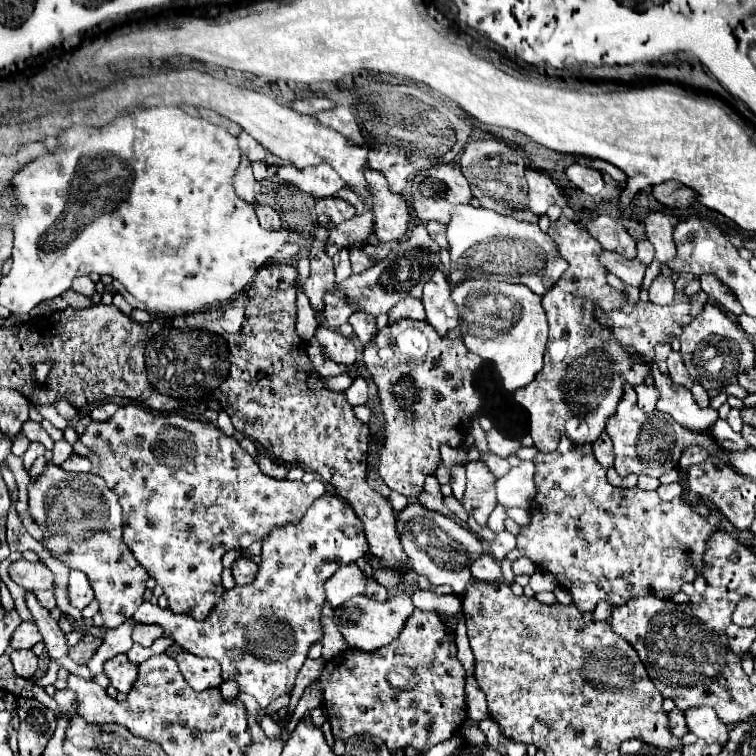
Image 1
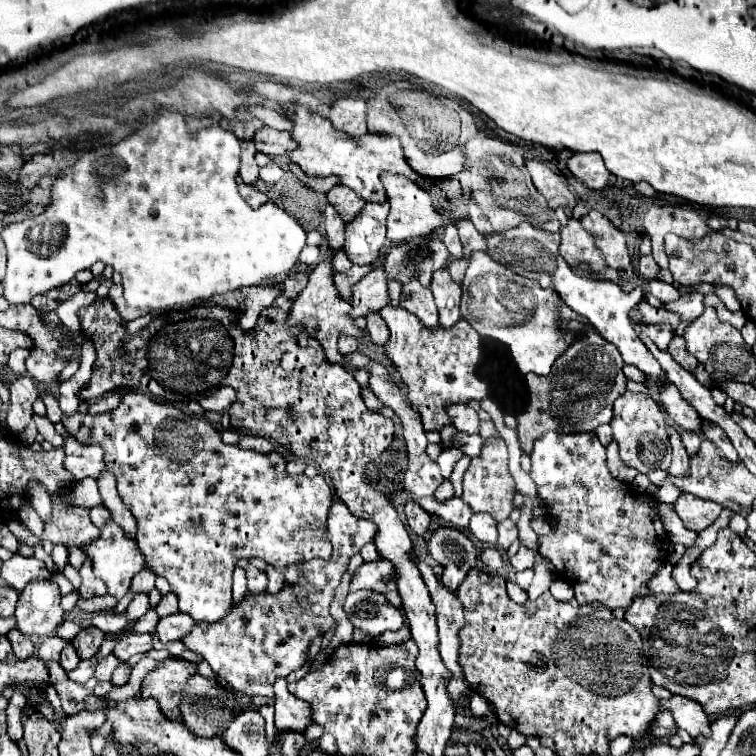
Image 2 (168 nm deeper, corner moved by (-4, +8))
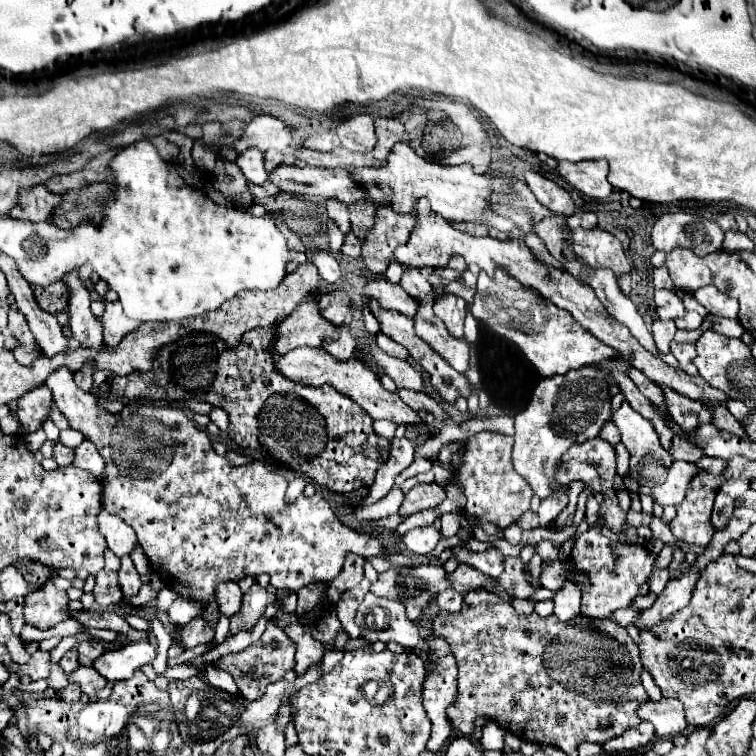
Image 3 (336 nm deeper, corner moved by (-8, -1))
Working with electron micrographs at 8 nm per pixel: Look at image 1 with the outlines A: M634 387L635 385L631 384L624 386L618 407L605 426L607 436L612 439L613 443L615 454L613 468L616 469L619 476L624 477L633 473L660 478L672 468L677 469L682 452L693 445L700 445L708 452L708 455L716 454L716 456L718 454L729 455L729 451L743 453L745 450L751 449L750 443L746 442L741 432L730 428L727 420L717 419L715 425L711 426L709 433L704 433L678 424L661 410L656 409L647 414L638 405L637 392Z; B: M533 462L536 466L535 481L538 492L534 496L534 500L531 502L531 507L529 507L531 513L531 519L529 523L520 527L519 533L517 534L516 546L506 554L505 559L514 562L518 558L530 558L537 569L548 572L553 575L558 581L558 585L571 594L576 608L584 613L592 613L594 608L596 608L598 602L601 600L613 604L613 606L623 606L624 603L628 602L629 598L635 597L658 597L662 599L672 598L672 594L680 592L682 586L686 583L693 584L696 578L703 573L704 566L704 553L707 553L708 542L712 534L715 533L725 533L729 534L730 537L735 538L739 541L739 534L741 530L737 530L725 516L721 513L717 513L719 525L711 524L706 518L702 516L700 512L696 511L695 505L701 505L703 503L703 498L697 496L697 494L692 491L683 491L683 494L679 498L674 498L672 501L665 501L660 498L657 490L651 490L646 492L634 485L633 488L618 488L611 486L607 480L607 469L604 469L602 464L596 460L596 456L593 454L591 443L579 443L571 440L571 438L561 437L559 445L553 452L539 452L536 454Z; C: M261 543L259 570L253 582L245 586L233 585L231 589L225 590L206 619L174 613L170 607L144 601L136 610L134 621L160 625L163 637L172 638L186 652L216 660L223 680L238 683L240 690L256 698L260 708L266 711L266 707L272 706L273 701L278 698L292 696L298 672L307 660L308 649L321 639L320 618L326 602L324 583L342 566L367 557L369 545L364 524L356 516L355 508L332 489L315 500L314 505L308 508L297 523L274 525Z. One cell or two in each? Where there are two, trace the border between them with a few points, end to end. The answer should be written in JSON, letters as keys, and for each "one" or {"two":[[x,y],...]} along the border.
{"A":{"two":[[709,433],[718,444],[729,450]]},"B":"one","C":"one"}

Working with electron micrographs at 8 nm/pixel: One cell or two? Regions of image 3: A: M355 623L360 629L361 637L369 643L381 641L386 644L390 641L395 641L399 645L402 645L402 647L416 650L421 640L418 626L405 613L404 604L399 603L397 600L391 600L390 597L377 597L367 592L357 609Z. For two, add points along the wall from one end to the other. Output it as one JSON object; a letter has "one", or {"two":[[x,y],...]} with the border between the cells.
{"A":"one"}

